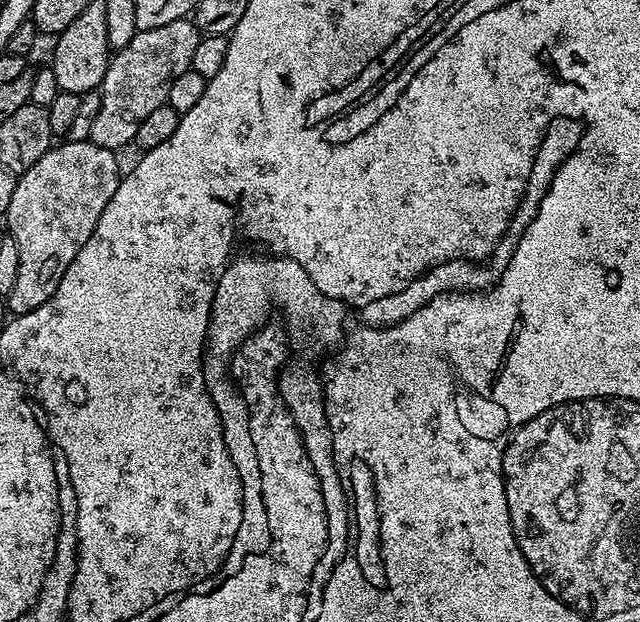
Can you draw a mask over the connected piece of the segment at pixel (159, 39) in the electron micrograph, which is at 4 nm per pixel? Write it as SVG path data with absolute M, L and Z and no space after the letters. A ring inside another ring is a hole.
M188 18L166 22L166 26L154 30L137 31L136 36L130 38L130 46L119 49L108 61L108 69L98 89L98 114L94 126L90 126L88 139L113 150L131 145L138 134L138 126L142 126L142 118L167 104L169 82L191 69L194 46L198 46L200 37L200 31Z

